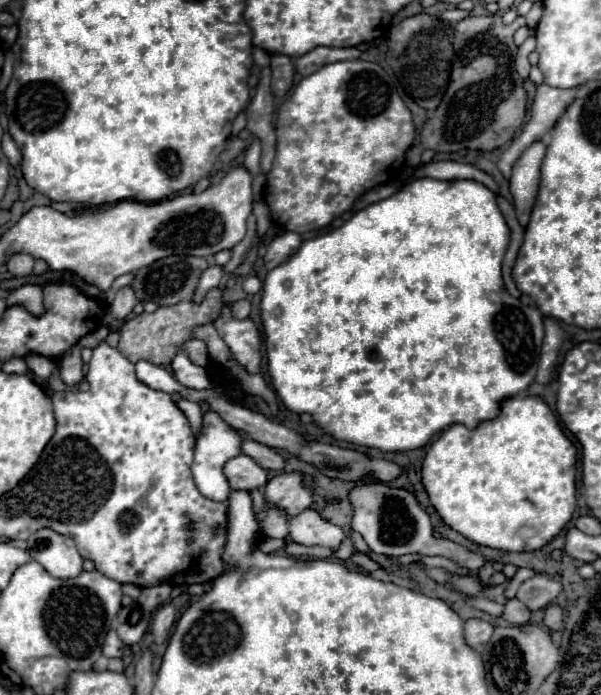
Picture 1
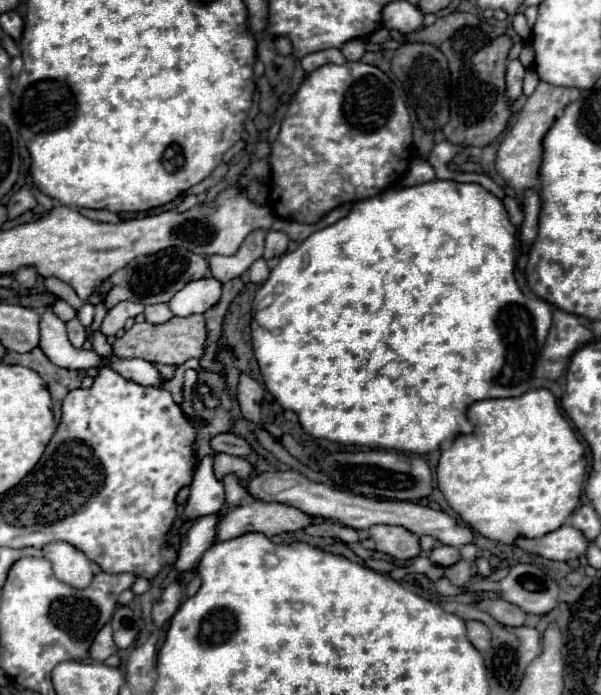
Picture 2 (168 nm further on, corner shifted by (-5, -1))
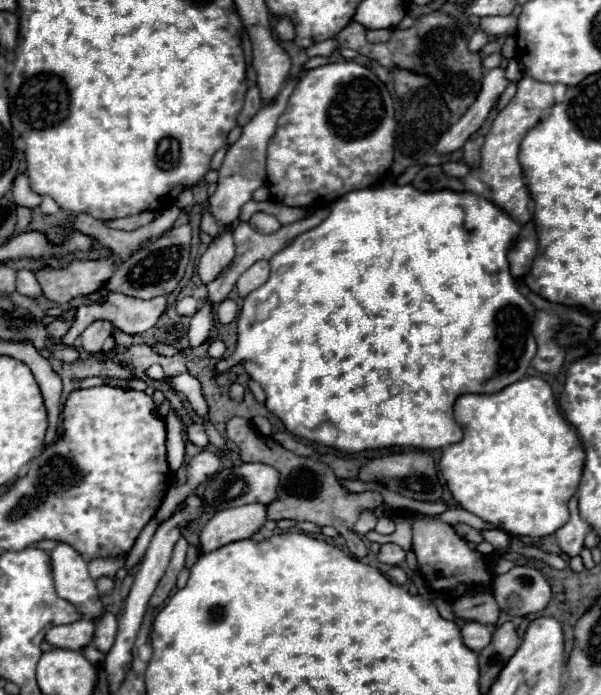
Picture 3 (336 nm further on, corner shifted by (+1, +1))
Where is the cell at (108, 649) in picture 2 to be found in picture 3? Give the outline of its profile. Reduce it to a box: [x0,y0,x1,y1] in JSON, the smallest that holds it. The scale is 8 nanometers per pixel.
[45,618,95,652]

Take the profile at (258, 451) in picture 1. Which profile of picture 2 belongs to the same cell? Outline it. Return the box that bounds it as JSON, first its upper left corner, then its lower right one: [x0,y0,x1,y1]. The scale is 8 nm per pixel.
[209,432,249,456]

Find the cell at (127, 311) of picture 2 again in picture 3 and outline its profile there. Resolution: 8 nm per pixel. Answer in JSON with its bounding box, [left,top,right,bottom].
[81,320,113,354]

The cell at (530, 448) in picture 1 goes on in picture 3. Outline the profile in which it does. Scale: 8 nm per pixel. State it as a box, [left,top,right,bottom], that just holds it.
[439,378,585,538]

